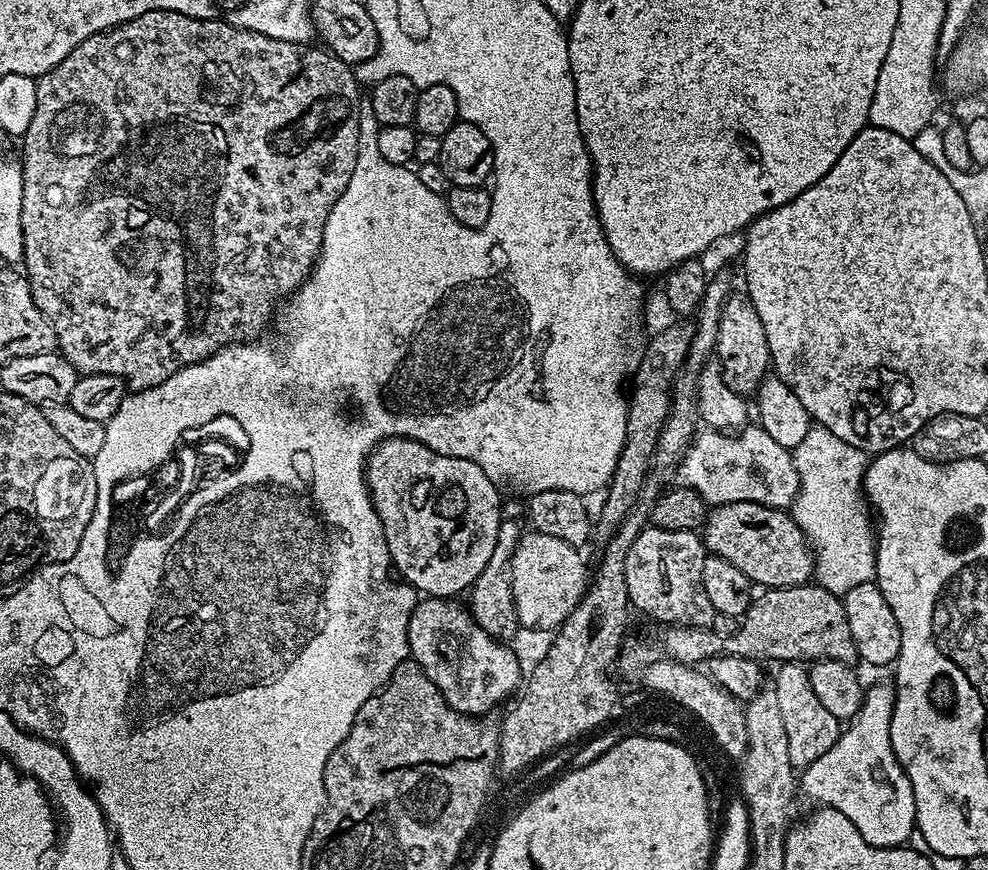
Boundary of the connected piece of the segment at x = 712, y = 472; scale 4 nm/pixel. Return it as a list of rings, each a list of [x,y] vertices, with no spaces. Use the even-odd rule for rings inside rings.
[[[759,426],[740,429],[735,434],[697,431],[694,442],[675,465],[675,483],[682,488],[693,488],[705,504],[730,502],[758,502],[771,508],[791,509],[800,492],[800,479],[793,453],[783,448]]]

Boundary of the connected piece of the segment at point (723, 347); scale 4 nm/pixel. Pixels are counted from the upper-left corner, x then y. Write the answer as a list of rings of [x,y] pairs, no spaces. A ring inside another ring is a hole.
[[[733,291],[728,301],[724,303],[722,318],[718,322],[718,332],[715,355],[718,357],[720,368],[724,371],[726,382],[735,392],[755,393],[769,375],[772,355],[766,342],[766,329],[762,326],[762,318],[758,318],[754,302],[743,291]]]

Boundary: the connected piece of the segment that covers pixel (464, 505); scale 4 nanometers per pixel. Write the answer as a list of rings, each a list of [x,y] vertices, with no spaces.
[[[390,436],[380,441],[368,455],[366,465],[368,492],[384,527],[391,563],[417,593],[432,598],[456,598],[482,574],[494,554],[502,519],[502,499],[496,493],[497,481],[491,480],[474,462],[443,456],[409,436]]]

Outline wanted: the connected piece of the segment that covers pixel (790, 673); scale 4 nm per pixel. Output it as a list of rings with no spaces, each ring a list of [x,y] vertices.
[[[784,662],[779,665],[776,672],[774,686],[778,690],[778,703],[782,709],[782,719],[786,726],[786,742],[790,746],[790,762],[793,768],[803,770],[810,766],[830,746],[838,742],[842,731],[842,722],[830,714],[829,711],[818,702],[814,689],[808,677],[809,669],[800,662]]]

